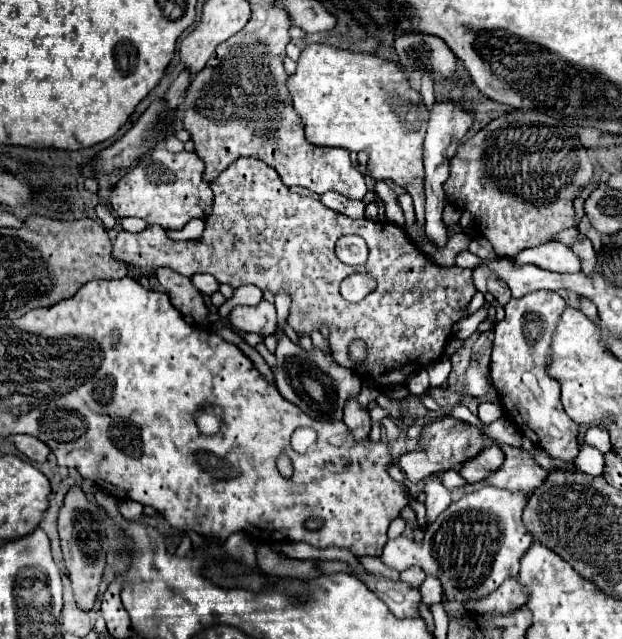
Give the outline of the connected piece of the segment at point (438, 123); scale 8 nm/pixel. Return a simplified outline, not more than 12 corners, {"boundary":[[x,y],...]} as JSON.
{"boundary":[[437,99],[423,145],[425,233],[443,247],[449,159],[475,115]]}

